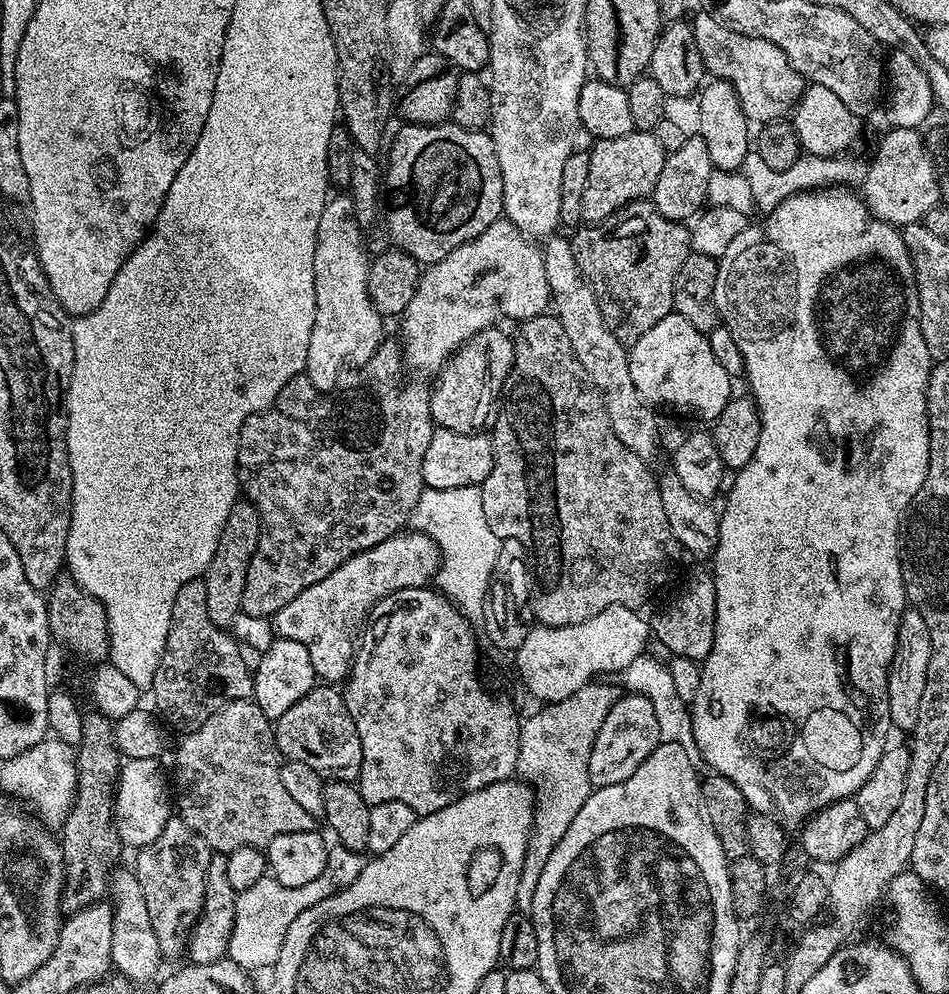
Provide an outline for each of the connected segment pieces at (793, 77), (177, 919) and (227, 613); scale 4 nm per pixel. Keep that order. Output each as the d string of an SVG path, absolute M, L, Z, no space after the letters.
M697 11L695 15L696 20L691 21L691 26L705 73L734 86L738 102L742 102L742 110L750 122L776 122L787 117L800 101L806 81L794 70L786 54L782 54L774 42L766 42L766 38L738 34L702 11Z
M172 818L166 822L162 834L135 855L134 871L146 898L146 910L150 910L150 926L154 926L154 934L158 936L161 957L183 957L192 927L204 909L204 887L214 853L184 820Z
M246 498L237 499L234 506L230 506L230 515L226 517L226 526L222 526L222 534L218 538L218 547L214 550L214 556L202 577L206 586L206 610L209 617L219 628L227 629L237 617L239 617L242 602L242 591L245 586L245 574L248 562L252 560L254 550L258 546L260 537L260 515L258 510Z

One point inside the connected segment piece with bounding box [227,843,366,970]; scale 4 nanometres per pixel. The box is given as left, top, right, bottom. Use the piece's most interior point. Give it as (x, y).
(263, 914)

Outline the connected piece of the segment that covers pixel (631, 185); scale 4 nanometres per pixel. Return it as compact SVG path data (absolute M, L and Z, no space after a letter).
M633 130L622 137L614 137L609 140L597 139L593 143L590 158L590 178L586 182L586 191L582 194L581 221L595 226L611 220L617 212L627 209L634 200L643 200L651 197L654 186L658 182L658 174L662 174L666 148L660 145L660 140L652 132Z

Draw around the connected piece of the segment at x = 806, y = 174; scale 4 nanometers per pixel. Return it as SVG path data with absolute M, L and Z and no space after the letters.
M750 150L744 159L742 173L752 191L755 207L761 213L767 214L773 212L786 198L799 192L817 191L831 186L863 187L868 165L865 159L854 158L852 154L845 156L802 154L798 162L794 162L789 169L775 171L763 161L760 154Z

